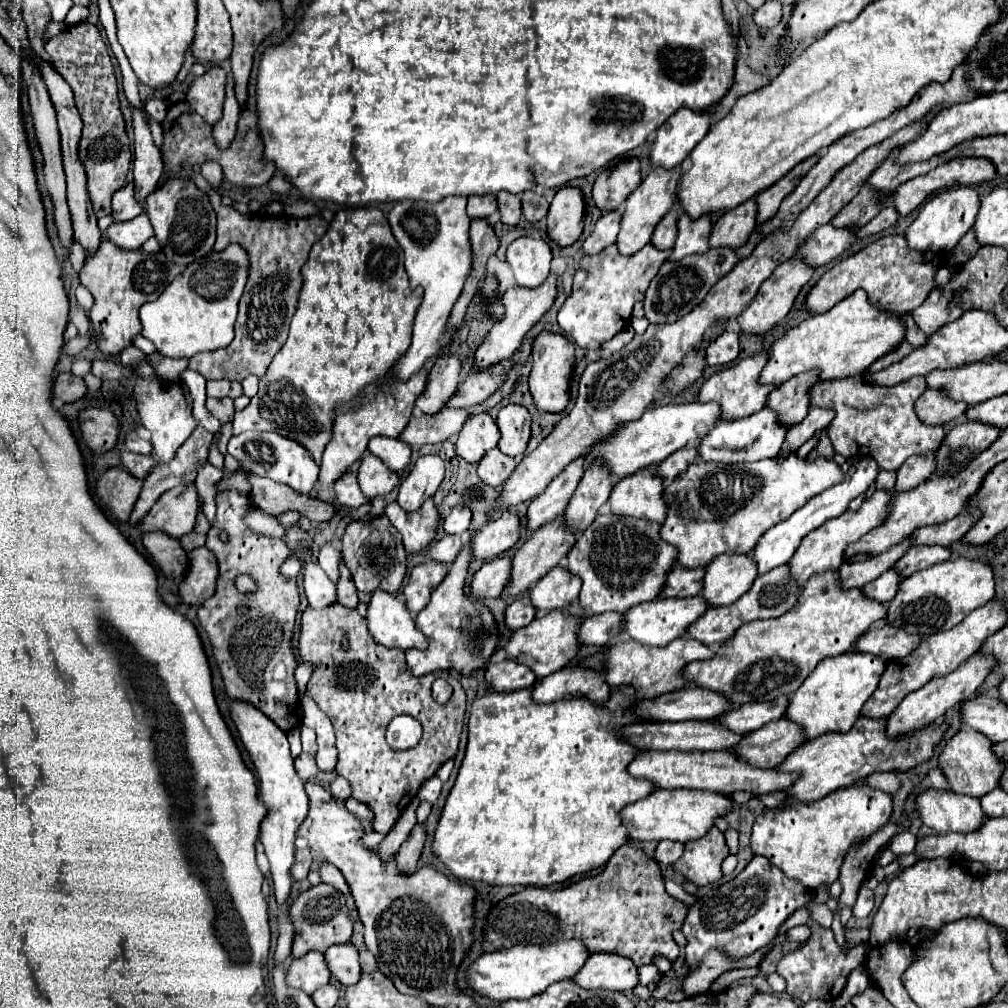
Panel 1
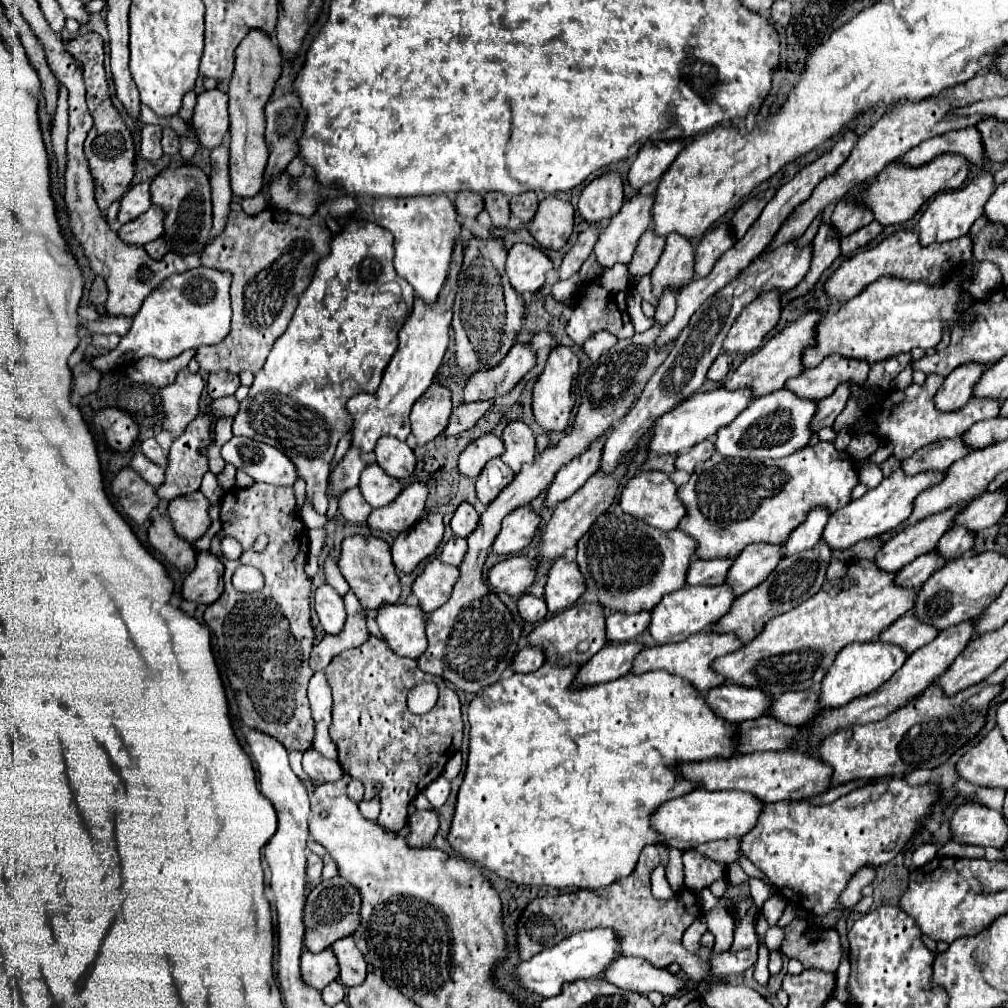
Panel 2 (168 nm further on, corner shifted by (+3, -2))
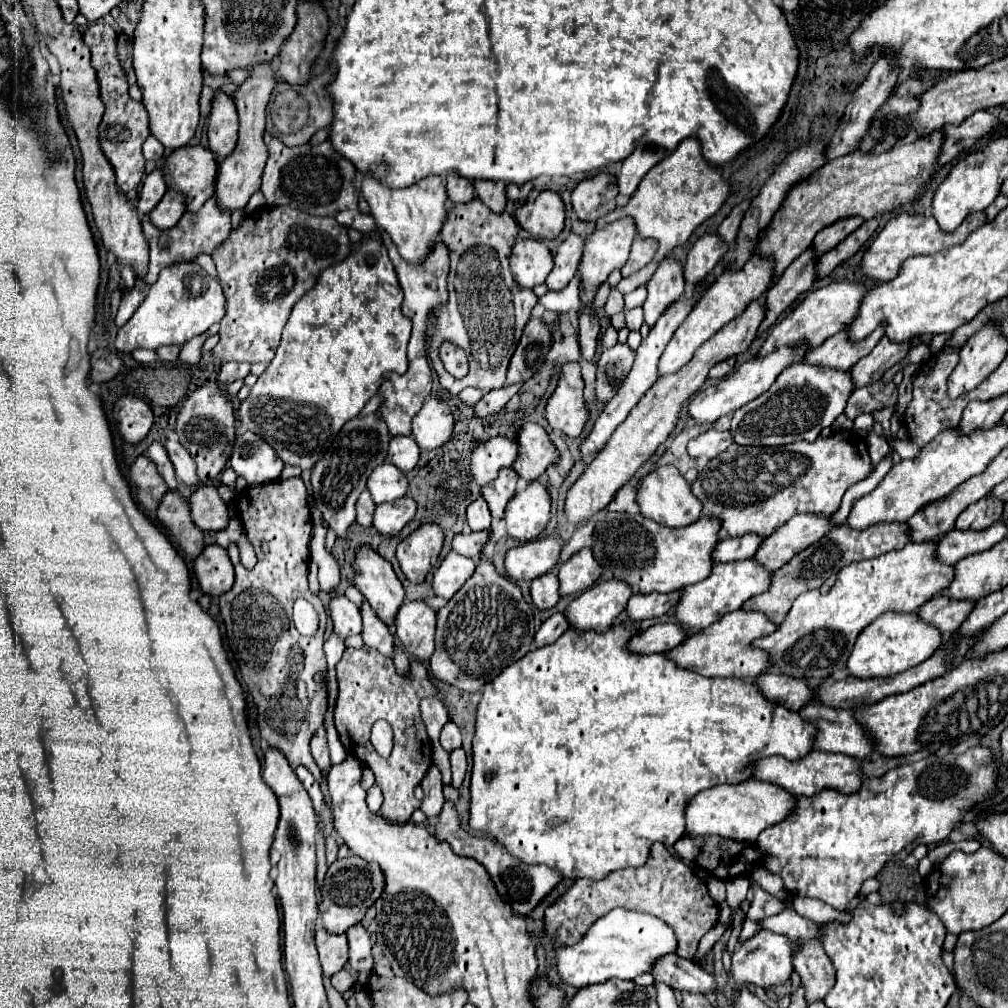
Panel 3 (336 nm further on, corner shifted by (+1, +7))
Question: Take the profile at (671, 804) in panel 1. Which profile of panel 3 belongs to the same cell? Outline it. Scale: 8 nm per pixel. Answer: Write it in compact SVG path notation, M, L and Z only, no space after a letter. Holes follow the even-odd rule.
M742 781L736 785L720 785L714 789L700 791L686 807L686 831L694 835L720 835L726 839L756 843L758 835L782 823L796 807L796 797L782 789L780 785L768 781Z

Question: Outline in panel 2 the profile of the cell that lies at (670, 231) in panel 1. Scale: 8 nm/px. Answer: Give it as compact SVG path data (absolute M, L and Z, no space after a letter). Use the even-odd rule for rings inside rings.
M648 228L642 234L640 242L638 242L638 248L634 252L634 258L628 264L628 268L632 268L632 274L636 278L640 278L644 274L650 274L652 268L656 266L660 254L662 254L664 246L666 246L666 238L664 236L658 236L652 228Z

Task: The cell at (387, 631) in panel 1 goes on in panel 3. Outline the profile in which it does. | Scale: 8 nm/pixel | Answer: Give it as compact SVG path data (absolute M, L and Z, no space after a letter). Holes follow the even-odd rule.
M404 601L396 615L396 635L404 649L420 659L428 661L434 653L436 613L424 601Z

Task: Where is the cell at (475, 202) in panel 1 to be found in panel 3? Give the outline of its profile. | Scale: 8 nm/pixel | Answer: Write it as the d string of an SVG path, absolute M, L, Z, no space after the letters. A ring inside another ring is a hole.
M450 171L446 175L446 191L452 203L466 203L474 197L474 185L470 179L458 175L456 171Z

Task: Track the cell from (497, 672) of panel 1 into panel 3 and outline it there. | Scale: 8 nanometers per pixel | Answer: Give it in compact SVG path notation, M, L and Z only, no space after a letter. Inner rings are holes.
M554 613L554 615L550 615L544 623L542 623L542 627L540 627L540 631L536 633L536 645L538 647L544 647L544 645L550 645L550 643L554 643L564 631L568 631L570 629L570 623L568 623L568 619L564 617L564 613Z

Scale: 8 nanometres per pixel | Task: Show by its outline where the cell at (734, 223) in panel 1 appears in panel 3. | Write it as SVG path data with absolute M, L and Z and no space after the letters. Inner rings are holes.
M716 233L700 237L688 253L684 263L684 281L690 285L698 285L706 279L706 275L722 261L726 251L730 249Z

